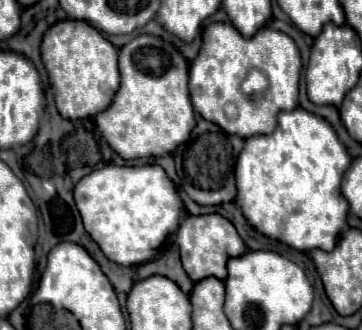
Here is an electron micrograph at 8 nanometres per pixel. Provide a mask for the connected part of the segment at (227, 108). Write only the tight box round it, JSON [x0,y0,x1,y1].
[189,23,301,139]

